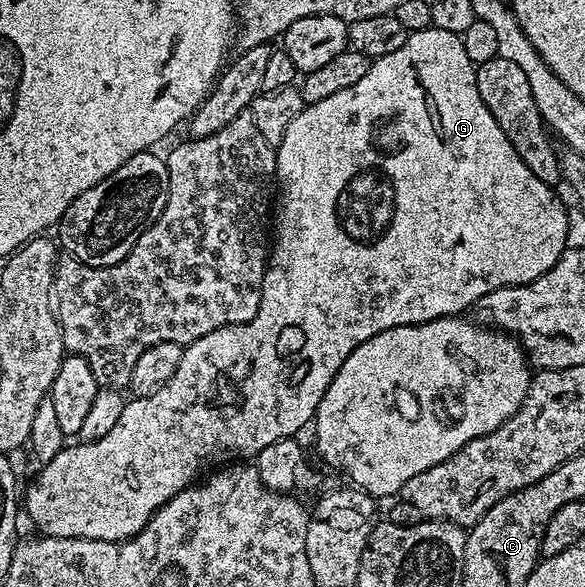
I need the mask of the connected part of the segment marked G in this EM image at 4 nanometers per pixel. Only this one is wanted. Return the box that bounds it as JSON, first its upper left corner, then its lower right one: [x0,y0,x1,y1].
[27,27,568,541]

